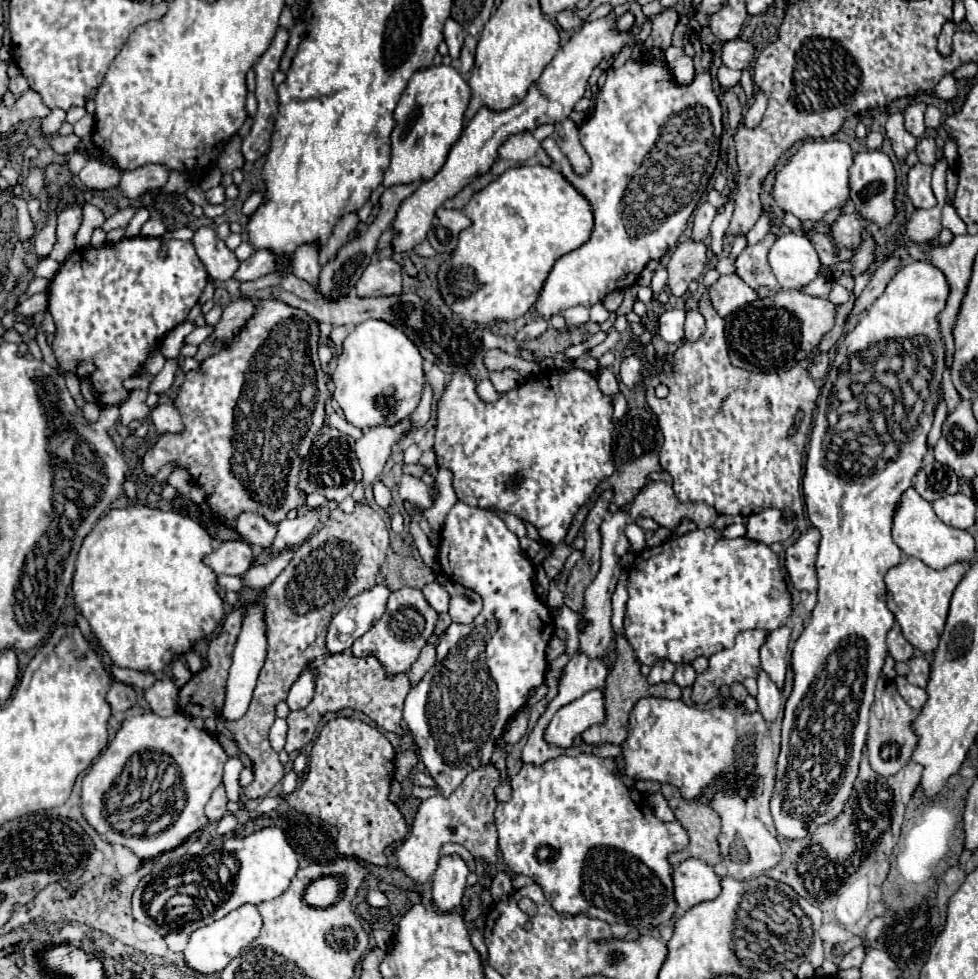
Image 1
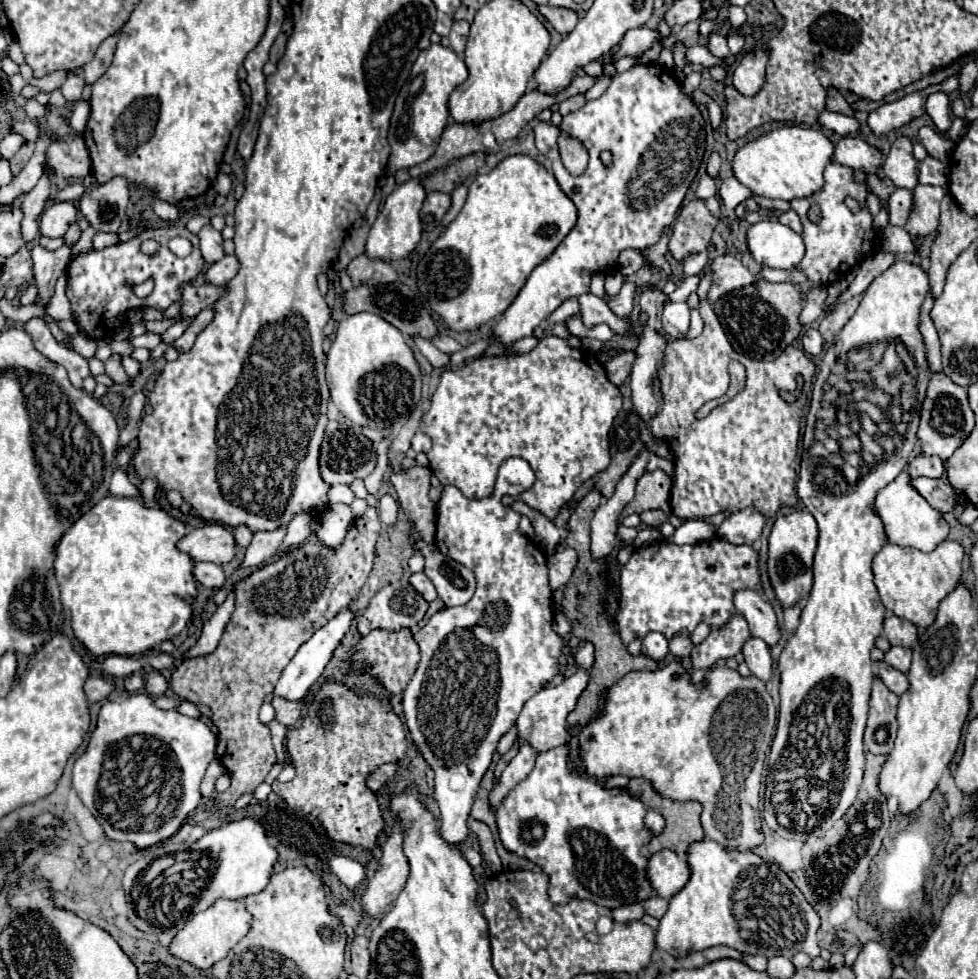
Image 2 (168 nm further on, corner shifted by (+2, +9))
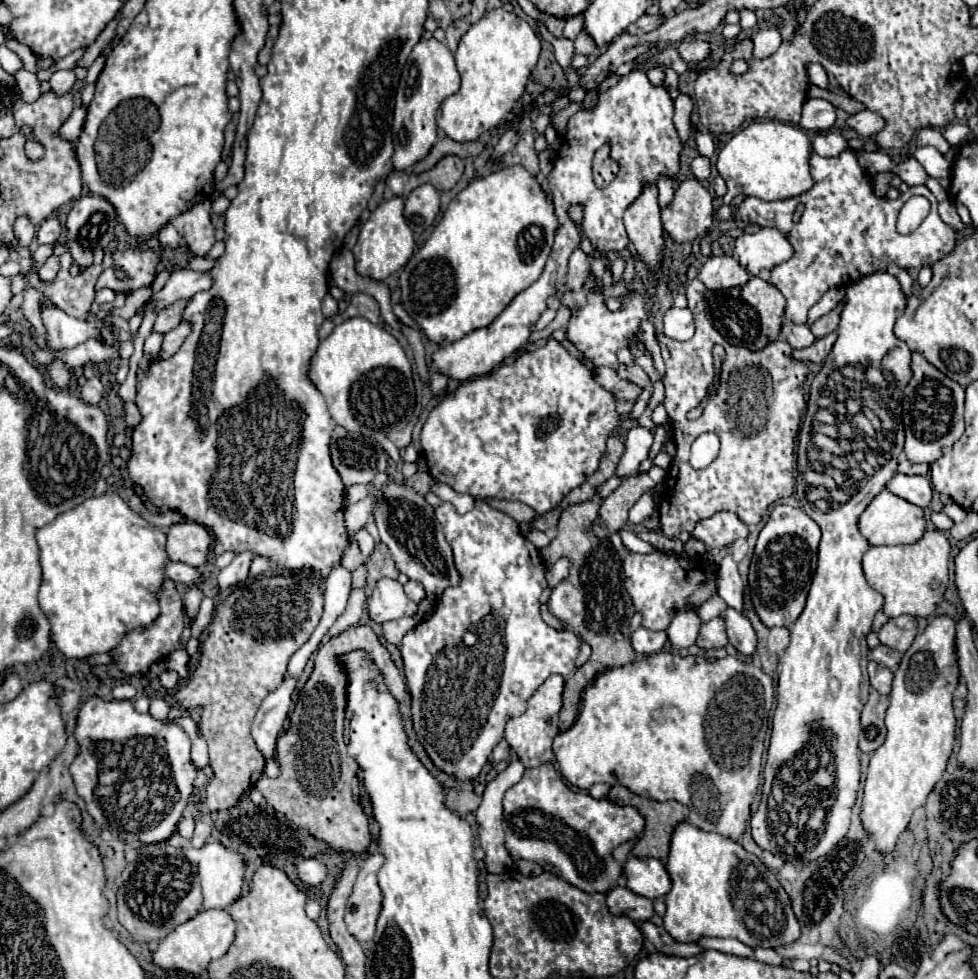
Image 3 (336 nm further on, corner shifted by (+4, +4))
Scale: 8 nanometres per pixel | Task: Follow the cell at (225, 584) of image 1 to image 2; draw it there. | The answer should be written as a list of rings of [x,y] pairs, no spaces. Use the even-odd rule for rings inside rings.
[[[196,563],[194,577],[208,589],[220,589],[226,583],[226,573],[216,563]]]

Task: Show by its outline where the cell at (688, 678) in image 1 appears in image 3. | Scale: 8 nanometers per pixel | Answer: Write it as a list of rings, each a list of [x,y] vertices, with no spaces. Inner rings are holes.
[[[694,608],[676,612],[676,616],[674,616],[674,620],[670,622],[670,628],[668,628],[668,638],[670,638],[672,646],[674,648],[692,646],[698,638],[700,624],[702,624],[702,620],[700,620],[700,616]]]

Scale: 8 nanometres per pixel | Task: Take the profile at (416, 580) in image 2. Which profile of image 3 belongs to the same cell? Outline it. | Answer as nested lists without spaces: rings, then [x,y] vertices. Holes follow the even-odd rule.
[[[408,580],[408,582],[404,584],[404,592],[406,592],[406,596],[408,596],[410,600],[414,600],[416,604],[426,598],[426,592],[424,592],[422,584],[418,584],[418,582],[414,582],[414,580]]]

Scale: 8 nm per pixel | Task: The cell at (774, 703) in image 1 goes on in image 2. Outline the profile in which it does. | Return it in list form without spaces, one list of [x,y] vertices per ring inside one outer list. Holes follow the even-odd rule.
[[[748,639],[744,643],[742,655],[746,659],[746,665],[750,667],[752,675],[758,677],[762,683],[768,683],[772,679],[772,659],[770,659],[770,649],[762,639]]]

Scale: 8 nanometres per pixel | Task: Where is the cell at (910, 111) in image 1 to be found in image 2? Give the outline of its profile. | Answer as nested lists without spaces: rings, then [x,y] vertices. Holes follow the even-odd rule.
[[[948,77],[942,83],[936,85],[928,85],[922,91],[914,91],[904,95],[898,101],[892,103],[884,103],[880,105],[876,111],[872,111],[868,115],[868,127],[876,133],[876,135],[884,135],[890,133],[894,129],[900,129],[902,125],[918,119],[924,115],[924,103],[928,99],[928,95],[942,91],[942,93],[951,94],[958,89],[958,79],[956,77]]]

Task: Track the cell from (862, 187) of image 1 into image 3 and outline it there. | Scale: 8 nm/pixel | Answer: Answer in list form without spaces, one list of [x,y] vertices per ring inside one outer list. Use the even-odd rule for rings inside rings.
[[[820,132],[812,138],[812,148],[820,156],[838,156],[842,150],[848,150],[846,140],[834,132]]]

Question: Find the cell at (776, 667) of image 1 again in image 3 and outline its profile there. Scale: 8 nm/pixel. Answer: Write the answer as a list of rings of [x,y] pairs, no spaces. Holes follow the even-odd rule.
[[[726,556],[718,566],[718,596],[732,608],[742,612],[742,580],[738,574],[738,564],[732,556]]]

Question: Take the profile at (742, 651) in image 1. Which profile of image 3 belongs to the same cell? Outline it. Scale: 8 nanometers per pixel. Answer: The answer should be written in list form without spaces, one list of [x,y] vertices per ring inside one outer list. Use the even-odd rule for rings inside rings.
[[[718,616],[718,618],[712,618],[706,624],[702,624],[696,644],[700,648],[706,648],[706,650],[726,646],[728,644],[728,636],[726,636],[726,628],[724,628],[724,620]]]

